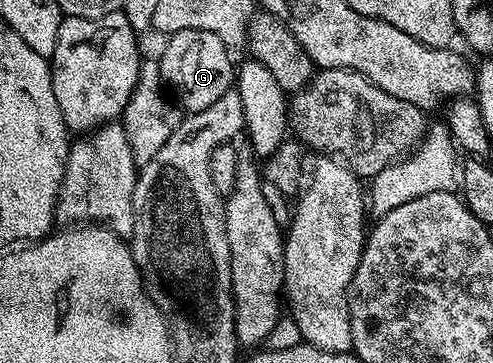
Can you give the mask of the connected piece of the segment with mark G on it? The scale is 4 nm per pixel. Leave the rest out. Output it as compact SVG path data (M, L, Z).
M181 30L170 33L168 40L171 41L164 46L163 56L158 57L159 69L164 85L188 113L213 106L221 94L233 87L233 64L231 68L231 56L227 53L230 51L217 34L209 34L209 30Z

